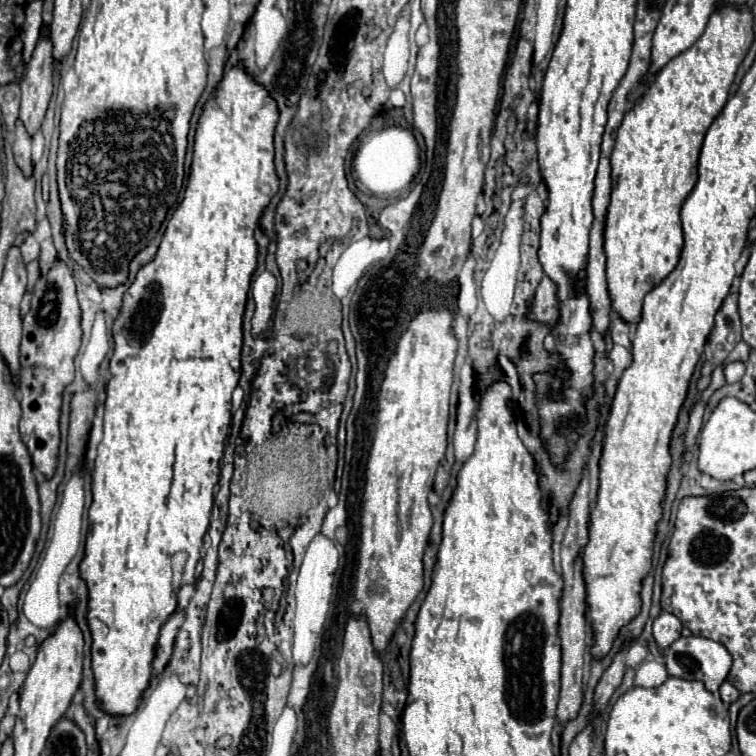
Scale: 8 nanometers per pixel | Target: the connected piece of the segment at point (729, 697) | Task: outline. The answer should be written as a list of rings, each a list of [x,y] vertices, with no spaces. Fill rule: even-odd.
[[[723,683],[721,685],[721,689],[719,689],[719,693],[721,693],[721,699],[723,699],[723,703],[727,703],[727,705],[731,705],[733,701],[737,701],[739,697],[741,697],[741,693],[731,685],[731,683]]]

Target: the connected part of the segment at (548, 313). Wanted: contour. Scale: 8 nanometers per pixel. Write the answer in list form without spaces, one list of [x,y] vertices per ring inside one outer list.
[[[543,277],[531,305],[533,305],[533,311],[529,317],[541,323],[555,323],[559,317],[559,297],[555,297],[555,281],[551,281],[549,277]]]

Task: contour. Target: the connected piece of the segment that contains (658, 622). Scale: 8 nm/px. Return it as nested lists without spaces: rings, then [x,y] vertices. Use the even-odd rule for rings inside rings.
[[[663,611],[653,621],[653,637],[655,637],[657,645],[663,647],[663,649],[669,647],[673,641],[677,641],[681,637],[681,629],[683,629],[681,621],[675,615],[667,613],[667,611]]]

